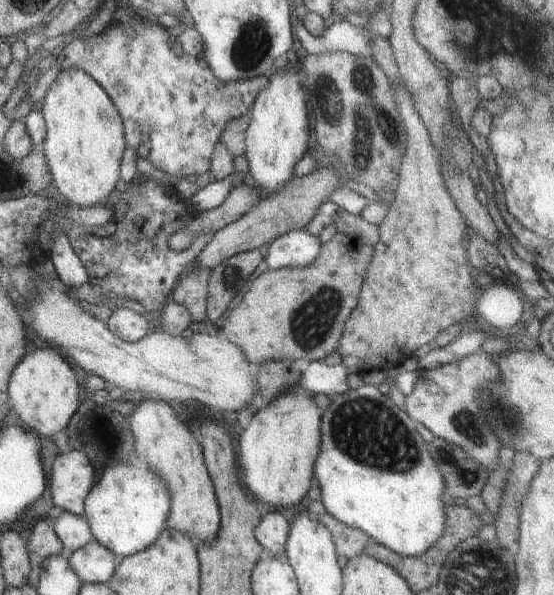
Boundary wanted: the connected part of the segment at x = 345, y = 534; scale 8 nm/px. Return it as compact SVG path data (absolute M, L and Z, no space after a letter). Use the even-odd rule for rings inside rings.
M323 513L323 515L316 514L314 516L317 517L319 523L323 523L331 531L337 555L343 555L349 559L364 553L370 538L363 531L349 527L329 514Z

